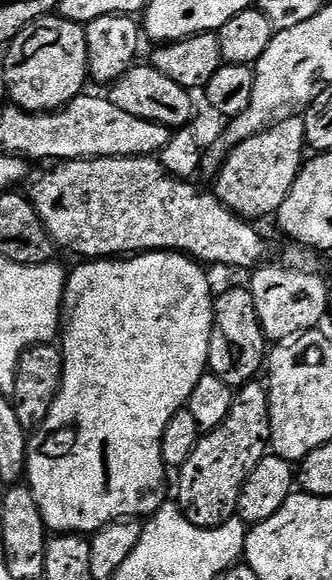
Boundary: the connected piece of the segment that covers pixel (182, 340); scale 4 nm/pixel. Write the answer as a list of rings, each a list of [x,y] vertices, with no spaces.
[[[156,251],[136,253],[122,259],[87,259],[67,274],[67,286],[63,289],[63,312],[61,314],[61,348],[63,351],[63,382],[57,395],[57,403],[49,411],[45,423],[30,434],[27,442],[26,484],[31,486],[41,507],[41,515],[52,534],[77,533],[93,535],[98,529],[104,529],[109,523],[124,519],[149,519],[157,510],[168,504],[167,476],[169,470],[161,455],[161,439],[169,419],[184,408],[197,387],[197,379],[208,372],[209,343],[211,328],[215,322],[215,297],[211,293],[211,281],[207,278],[208,270],[200,262],[185,253],[174,251]]]

